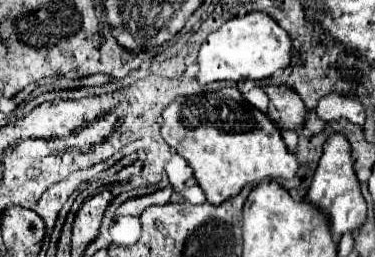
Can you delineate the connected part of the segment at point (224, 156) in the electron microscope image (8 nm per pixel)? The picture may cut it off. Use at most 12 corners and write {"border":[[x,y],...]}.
{"border":[[233,87],[177,97],[165,143],[211,205],[293,179],[279,127]]}

